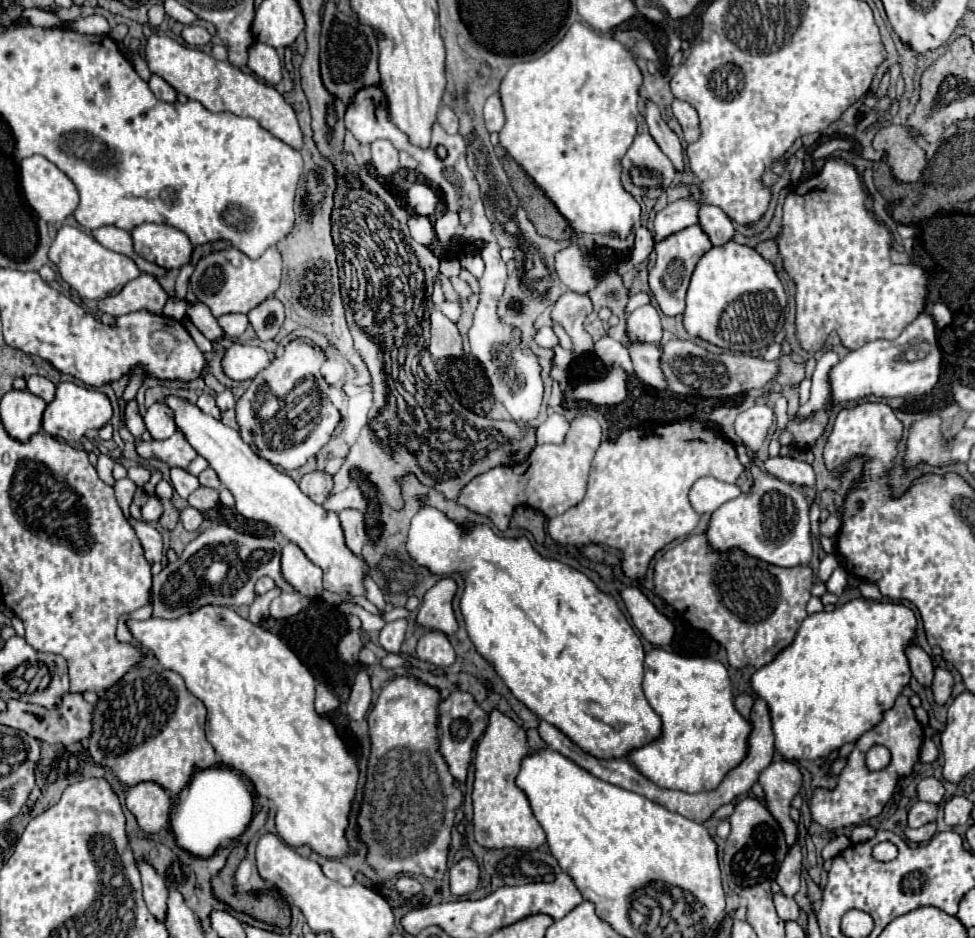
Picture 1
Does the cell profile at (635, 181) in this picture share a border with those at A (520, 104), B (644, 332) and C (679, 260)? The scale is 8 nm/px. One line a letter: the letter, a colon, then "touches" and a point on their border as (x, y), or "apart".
A: touches (622, 170)
B: apart
C: apart

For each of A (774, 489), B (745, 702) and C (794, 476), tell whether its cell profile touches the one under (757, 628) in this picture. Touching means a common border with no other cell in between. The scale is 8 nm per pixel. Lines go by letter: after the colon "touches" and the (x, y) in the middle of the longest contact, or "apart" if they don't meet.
A: touches (750, 554)
B: apart
C: apart

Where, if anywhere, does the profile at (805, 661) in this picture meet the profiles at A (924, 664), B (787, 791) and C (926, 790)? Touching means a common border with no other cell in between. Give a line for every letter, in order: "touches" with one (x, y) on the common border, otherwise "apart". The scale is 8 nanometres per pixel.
A: touches (907, 657)
B: touches (790, 760)
C: apart

